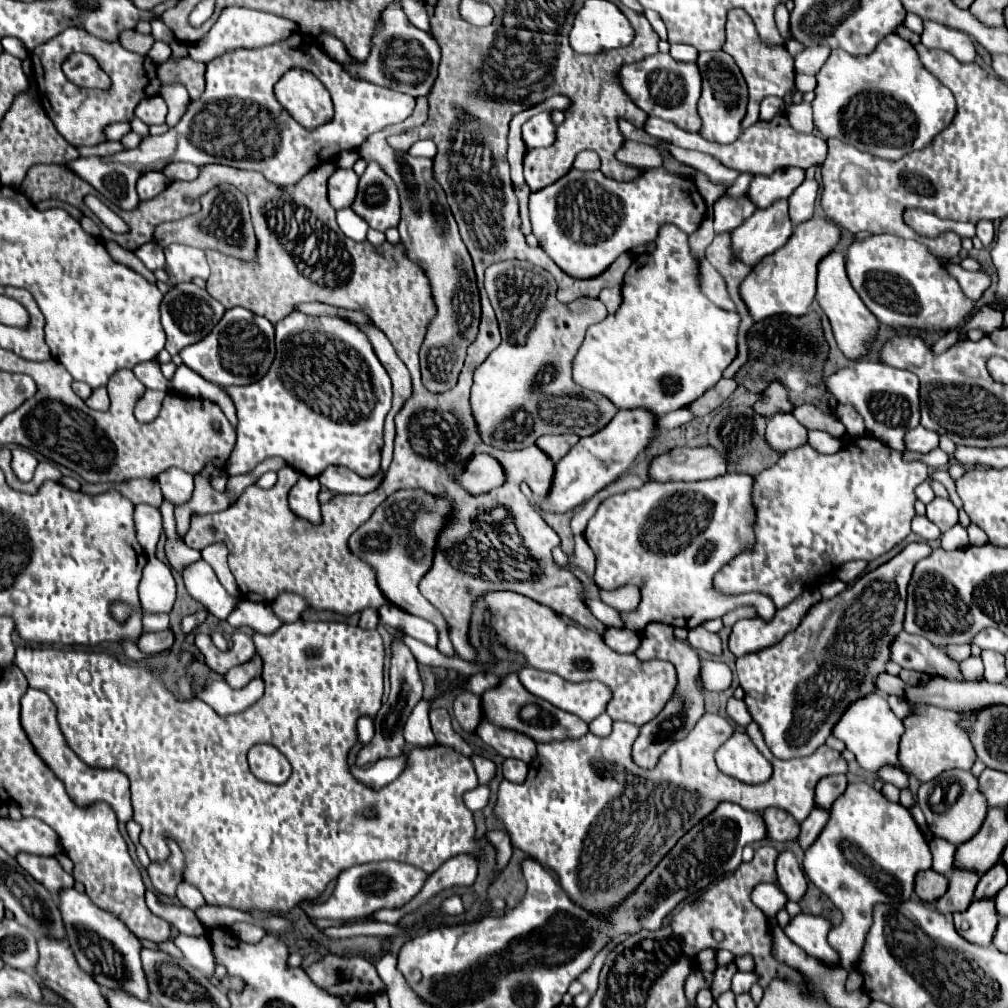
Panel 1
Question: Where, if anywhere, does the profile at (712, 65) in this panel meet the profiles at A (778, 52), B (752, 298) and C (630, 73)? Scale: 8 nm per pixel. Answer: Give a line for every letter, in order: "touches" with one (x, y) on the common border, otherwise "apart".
A: touches (745, 83)
B: apart
C: touches (699, 96)

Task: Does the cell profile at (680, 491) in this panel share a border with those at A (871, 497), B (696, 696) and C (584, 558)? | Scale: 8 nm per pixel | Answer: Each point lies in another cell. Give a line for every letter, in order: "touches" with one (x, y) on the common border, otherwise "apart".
A: touches (743, 552)
B: touches (656, 622)
C: touches (592, 552)

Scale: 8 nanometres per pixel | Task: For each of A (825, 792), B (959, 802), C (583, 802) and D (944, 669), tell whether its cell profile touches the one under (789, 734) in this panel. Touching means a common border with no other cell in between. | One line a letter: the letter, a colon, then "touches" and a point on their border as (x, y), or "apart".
A: apart
B: apart
C: touches (792, 757)
D: touches (891, 643)

